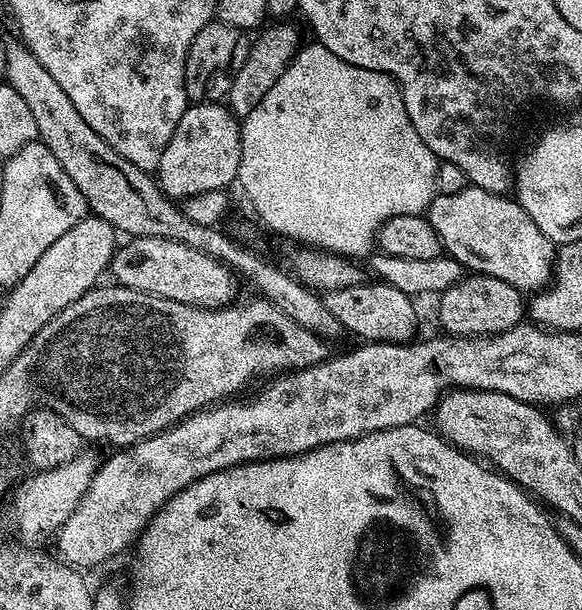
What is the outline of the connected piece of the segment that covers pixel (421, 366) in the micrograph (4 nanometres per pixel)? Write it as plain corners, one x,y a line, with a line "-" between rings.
362,343
349,354
330,357
321,364
296,370
274,381
261,397
249,404
230,403
200,409
165,431
148,435
137,443
141,448
141,480
145,494
157,496
159,502
167,506
194,482
215,472
249,463
295,458
321,447
350,443
365,435
416,423
428,410
429,399
446,389
437,384
437,353
427,344
415,345

